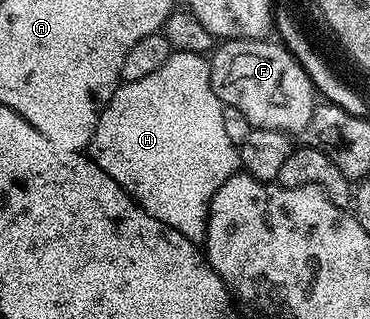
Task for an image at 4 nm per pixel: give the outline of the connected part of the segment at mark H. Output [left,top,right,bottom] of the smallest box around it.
[88,52,240,243]

